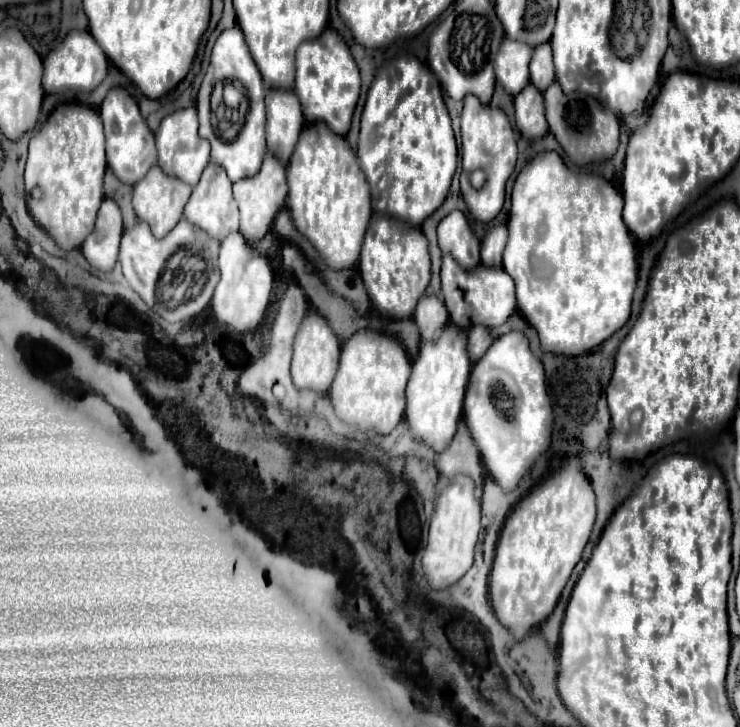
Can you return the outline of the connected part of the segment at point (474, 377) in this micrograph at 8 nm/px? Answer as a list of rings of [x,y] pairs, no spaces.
[[[509,332],[497,338],[473,366],[463,402],[463,420],[479,448],[487,474],[503,492],[515,490],[537,458],[549,450],[553,408],[545,388],[543,364],[529,350],[525,334]]]

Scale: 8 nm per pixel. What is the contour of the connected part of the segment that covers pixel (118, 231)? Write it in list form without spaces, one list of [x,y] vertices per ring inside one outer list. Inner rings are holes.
[[[105,198],[97,214],[95,230],[81,246],[81,252],[87,258],[87,262],[101,272],[113,270],[119,254],[121,234],[123,234],[121,210],[113,200]]]

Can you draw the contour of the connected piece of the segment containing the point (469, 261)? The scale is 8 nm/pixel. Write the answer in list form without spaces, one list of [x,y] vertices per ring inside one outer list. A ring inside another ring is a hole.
[[[453,210],[437,226],[439,248],[443,254],[451,254],[463,270],[475,270],[479,266],[479,240],[469,228],[463,212]]]

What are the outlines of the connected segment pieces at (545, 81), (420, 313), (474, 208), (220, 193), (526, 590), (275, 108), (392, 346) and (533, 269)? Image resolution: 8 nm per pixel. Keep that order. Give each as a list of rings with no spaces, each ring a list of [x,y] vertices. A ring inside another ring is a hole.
[[[549,42],[533,50],[529,70],[531,70],[531,84],[541,92],[545,92],[555,82],[555,68],[553,68],[553,56],[551,56]]]
[[[423,296],[421,302],[415,308],[413,320],[419,328],[421,340],[437,340],[441,330],[449,324],[449,312],[445,310],[445,304],[435,296]]]
[[[471,94],[463,102],[465,106],[461,114],[461,194],[473,220],[491,222],[505,204],[505,184],[513,174],[517,162],[517,140],[503,110],[481,106],[481,102],[477,102],[477,98],[473,98]],[[475,170],[483,170],[487,176],[485,184],[479,188],[471,184],[471,174]]]
[[[209,164],[205,168],[199,184],[193,188],[193,194],[185,206],[183,216],[187,222],[205,230],[215,240],[225,240],[227,234],[239,230],[239,210],[237,210],[237,204],[233,202],[231,182],[229,182],[225,170],[221,170],[219,166],[213,166],[213,164]]]
[[[569,458],[557,472],[535,486],[505,520],[497,544],[495,564],[489,576],[489,596],[497,620],[513,634],[515,640],[523,640],[531,628],[545,622],[547,616],[553,612],[575,564],[581,560],[585,544],[589,542],[595,524],[595,512],[593,488],[581,472],[577,458]]]
[[[269,90],[265,96],[267,104],[267,150],[281,162],[287,164],[297,138],[303,130],[305,118],[301,114],[301,104],[293,90]]]
[[[373,330],[353,334],[341,348],[339,370],[329,392],[335,414],[353,428],[373,430],[383,436],[391,434],[391,430],[403,418],[409,374],[409,356],[395,338],[377,334]]]
[[[545,152],[545,154],[535,156],[519,172],[519,176],[515,180],[515,186],[513,186],[513,194],[511,194],[511,214],[509,214],[509,222],[507,222],[509,242],[507,242],[505,252],[503,252],[503,270],[515,280],[517,308],[525,316],[525,320],[537,330],[543,352],[565,354],[565,356],[581,356],[581,354],[593,352],[597,346],[601,346],[609,336],[613,336],[629,320],[631,298],[633,298],[633,290],[637,286],[637,260],[635,260],[633,240],[631,240],[629,230],[627,230],[627,226],[623,224],[623,218],[621,218],[621,210],[623,210],[621,194],[605,178],[571,172],[563,164],[563,160],[559,158],[559,154],[555,154],[555,152]]]

